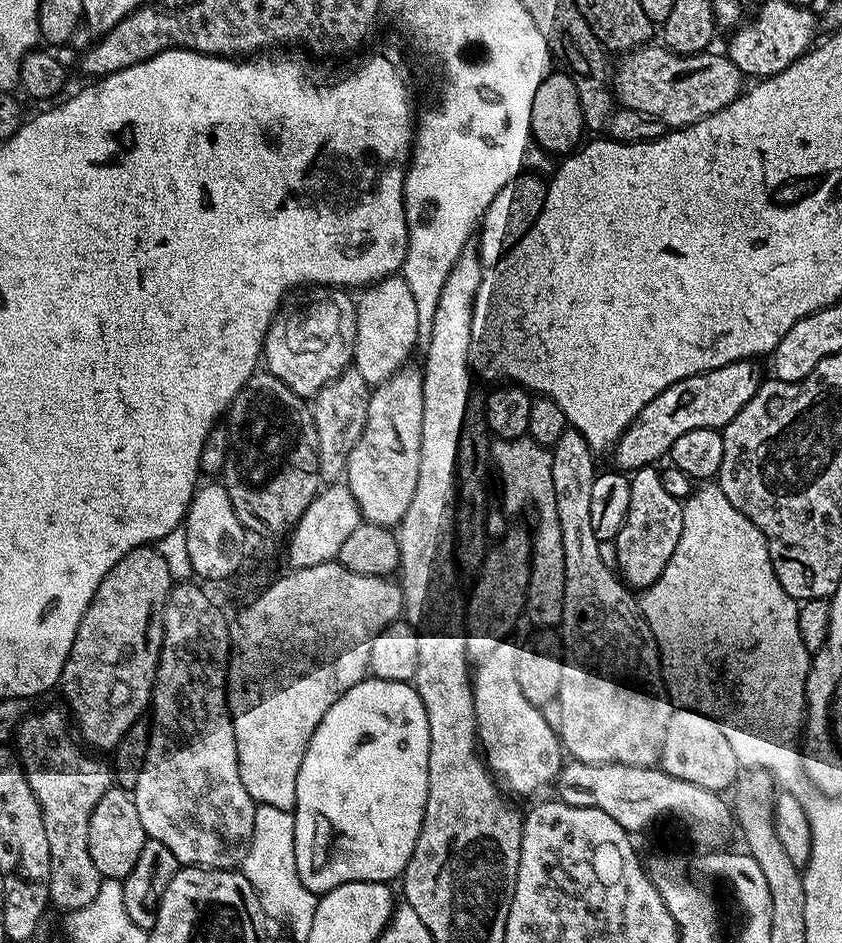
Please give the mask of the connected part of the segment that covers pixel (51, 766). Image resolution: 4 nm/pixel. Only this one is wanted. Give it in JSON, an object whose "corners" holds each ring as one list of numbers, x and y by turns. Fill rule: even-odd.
{"corners":[[56,708,29,711,16,727,14,751,28,775,34,798,38,798,42,826,46,826,46,842,50,842,48,898,53,909,61,908,61,913,67,914,85,908,100,889,102,877,98,866,90,859,90,814,98,798,114,787,114,773,105,761,103,764,96,757,99,755,82,747,81,741,70,731,69,717,61,712]]}

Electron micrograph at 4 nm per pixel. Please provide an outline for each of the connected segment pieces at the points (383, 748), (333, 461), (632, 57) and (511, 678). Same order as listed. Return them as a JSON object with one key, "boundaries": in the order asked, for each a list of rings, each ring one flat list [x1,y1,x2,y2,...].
{"boundaries":[[[375,678,359,680,350,690,346,690,343,700,334,702,330,710,318,722,318,730,314,730,314,738,310,738,310,746,306,746,306,758,302,758,302,770,298,770,298,794,294,815,294,861,297,863,297,874,306,890,323,894,342,886,346,882,378,882,384,884,401,875,404,867,410,862,410,854,414,854,414,842,418,842,418,834,422,830,422,818,426,810,426,794,428,793,428,759,430,758,430,726,426,722,426,710,422,706,422,698,418,698,415,687,411,683,386,682]],[[354,370,343,372,334,382,322,386,316,396,311,397,310,407,314,418,314,430,318,434,318,462,320,478,324,482,336,482,345,475,350,458,350,450,362,438,366,426,366,410,370,406,370,386,362,374]],[[649,42,642,48,635,48,632,52,625,52,619,57,620,65,615,65,614,68,614,95,623,107,630,110,638,110,642,114,650,114,654,118,658,118,669,129,675,130,678,128,687,128,689,124,698,122,702,118,706,118,710,114,714,114,718,110,722,110,726,106,730,106,730,102,734,102,736,97,741,95,742,87,740,88,740,80,742,81,742,74,738,70,738,66,734,66,734,62,728,60,727,55,716,53,716,50,709,50,707,52,695,52,689,56,677,56,676,53,670,49,661,46,656,42]],[[505,638,498,642,498,646,494,646,494,650,490,650,490,654,486,654,484,660,479,661,479,664,475,667,472,677,472,697,474,698,474,714,476,715,476,738,478,741,478,747,484,757,484,762,488,766,489,772,496,777,497,781,505,789,509,788,516,796,532,796,535,794,539,788,544,788,553,783,560,769,562,767,562,745,557,732,550,726,550,722,546,722,543,711,537,705,530,703,526,698,526,694,522,694,522,689,518,686,518,654,520,653,521,645,519,643,515,644,512,638]]]}

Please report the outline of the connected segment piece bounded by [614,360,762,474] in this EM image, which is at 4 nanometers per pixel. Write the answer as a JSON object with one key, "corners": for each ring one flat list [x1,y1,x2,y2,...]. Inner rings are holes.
{"corners":[[752,360,730,362,721,368,691,376,685,380,674,382,662,394,658,394,630,422,630,426,621,434,620,440,614,444,616,450,617,469,631,474,637,468,650,468,671,453,674,442,686,434,686,430,702,430,714,428,722,430,731,422,754,398,756,389,762,383,762,376,756,373]]}

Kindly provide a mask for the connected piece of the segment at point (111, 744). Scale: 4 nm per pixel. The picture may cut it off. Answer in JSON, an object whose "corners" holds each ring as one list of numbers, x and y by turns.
{"corners":[[155,546,135,548,112,567,106,578,102,578,86,614,82,614,82,622,74,634,74,646,70,646,58,688,64,691,64,700,69,708,67,711,74,721,79,739,89,749,115,748,122,734,126,734,126,730,130,730,130,726,134,726,134,722,149,711,156,665,164,637,164,607,173,586,170,570]]}

